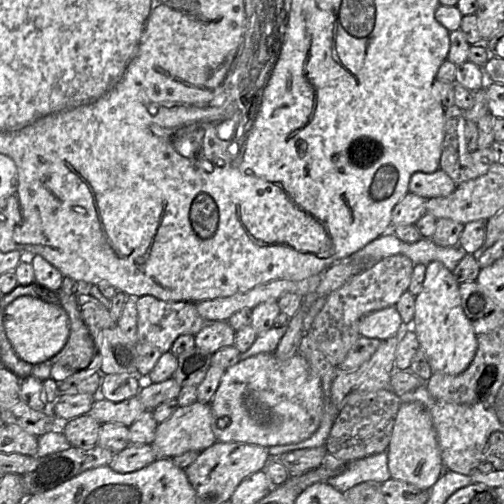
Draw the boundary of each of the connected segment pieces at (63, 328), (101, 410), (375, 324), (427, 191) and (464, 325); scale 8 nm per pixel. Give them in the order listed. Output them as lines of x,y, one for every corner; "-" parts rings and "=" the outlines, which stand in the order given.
20,296
5,309
3,325
17,356
30,364
44,362
65,346
69,333
69,317
59,304
47,303
32,296
=
138,395
121,402
112,402
98,396
88,414
100,424
116,423
129,427
145,411
=
395,307
365,315
359,321
359,333
366,338
387,340
397,334
403,320
=
438,169
433,173
415,172
409,181
409,192
431,199
450,195
456,186
443,170
=
432,261
426,265
423,289
415,300
415,315
411,331
415,332
420,349
425,353
433,373
460,374
469,367
476,354
478,347
477,335
464,313
459,294
459,283
453,273
439,261

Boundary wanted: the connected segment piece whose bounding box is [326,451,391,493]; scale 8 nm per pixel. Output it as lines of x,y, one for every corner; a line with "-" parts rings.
383,451
379,454
349,462
344,465
343,470
338,475
326,482
344,493
363,482
382,484
390,478
387,451

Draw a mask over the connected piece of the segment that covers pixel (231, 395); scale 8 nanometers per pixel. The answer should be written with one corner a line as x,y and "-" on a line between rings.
260,353
240,360
224,371
210,408
218,442
262,447
298,443
311,437
321,423
321,379
298,353
287,360
278,360
272,353

